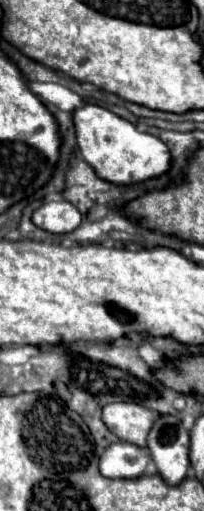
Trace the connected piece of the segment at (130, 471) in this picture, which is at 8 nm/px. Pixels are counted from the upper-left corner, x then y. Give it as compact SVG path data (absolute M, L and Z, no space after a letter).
M115 442L105 448L99 458L99 472L105 478L137 478L143 476L145 466L149 462L149 452L129 444L129 442Z

